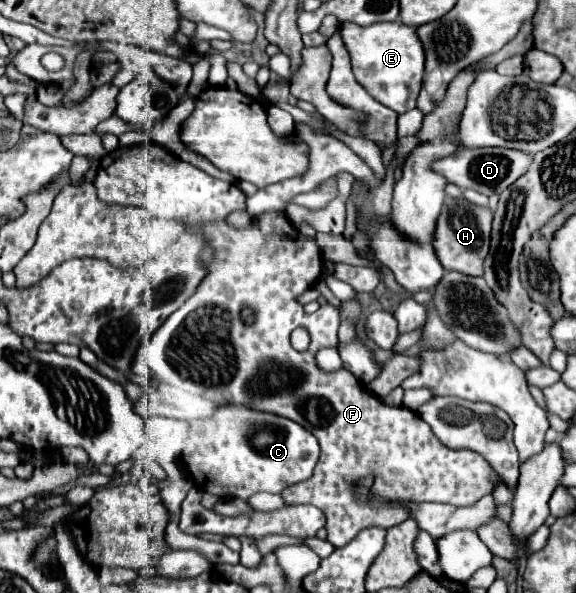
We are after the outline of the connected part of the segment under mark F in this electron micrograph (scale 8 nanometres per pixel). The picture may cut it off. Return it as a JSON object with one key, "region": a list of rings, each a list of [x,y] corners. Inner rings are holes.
{"region":[[[272,210],[272,212],[266,212],[266,214],[260,214],[260,216],[252,218],[252,222],[248,224],[248,228],[234,228],[234,226],[228,224],[228,220],[208,222],[206,226],[204,226],[204,224],[200,226],[198,234],[200,234],[200,236],[204,238],[204,242],[214,250],[212,260],[210,260],[208,266],[206,266],[206,276],[204,276],[204,280],[198,284],[196,292],[194,292],[176,312],[172,312],[172,314],[166,318],[166,322],[164,322],[150,338],[146,338],[146,340],[142,342],[142,346],[138,348],[138,354],[136,354],[136,360],[134,360],[134,366],[132,366],[132,368],[134,368],[134,370],[140,370],[142,366],[146,366],[148,372],[152,372],[152,374],[158,376],[162,382],[168,382],[168,384],[174,384],[174,374],[178,374],[180,380],[182,380],[184,390],[194,392],[194,394],[200,394],[200,396],[206,396],[206,398],[210,398],[210,400],[216,402],[216,404],[240,404],[240,406],[248,406],[250,410],[256,410],[256,412],[270,412],[270,414],[286,416],[286,418],[298,422],[300,426],[308,428],[308,430],[318,438],[318,442],[320,442],[320,460],[318,460],[318,464],[316,464],[316,468],[314,468],[312,478],[308,478],[308,480],[304,480],[304,482],[298,482],[298,484],[294,484],[294,486],[288,486],[288,488],[282,492],[282,498],[286,500],[286,504],[312,504],[312,506],[320,508],[320,510],[326,514],[328,542],[332,542],[334,546],[340,548],[340,546],[348,544],[348,542],[350,542],[360,530],[364,530],[364,528],[377,526],[388,529],[402,523],[409,518],[408,512],[400,506],[402,502],[444,502],[444,504],[454,504],[454,506],[470,506],[470,504],[478,502],[482,496],[486,496],[486,494],[492,492],[492,486],[494,486],[500,478],[498,478],[498,474],[494,474],[494,470],[490,468],[490,464],[488,464],[482,456],[478,456],[478,454],[472,452],[472,450],[454,450],[454,448],[444,446],[444,444],[436,438],[436,434],[430,430],[430,426],[426,426],[426,422],[422,422],[422,418],[418,416],[418,412],[412,412],[412,410],[408,410],[408,408],[404,408],[404,406],[388,406],[388,404],[384,404],[382,400],[378,400],[376,396],[372,396],[372,394],[366,390],[366,386],[362,386],[348,370],[342,368],[342,370],[336,370],[336,372],[324,372],[324,370],[318,368],[318,364],[316,364],[316,352],[318,352],[320,348],[338,344],[336,332],[338,332],[340,321],[339,313],[328,303],[321,306],[312,314],[304,314],[302,304],[296,300],[302,292],[306,292],[308,288],[312,288],[312,286],[320,280],[320,276],[322,276],[322,272],[324,272],[324,260],[322,260],[320,248],[318,248],[318,244],[316,244],[314,238],[308,238],[308,236],[304,236],[304,234],[298,234],[298,232],[292,228],[292,224],[288,222],[288,218],[286,218],[286,214],[284,214],[282,210]],[[298,326],[304,326],[304,328],[308,330],[311,338],[310,346],[308,346],[308,350],[304,350],[304,352],[294,350],[292,344],[290,344],[290,332],[292,332],[294,328],[298,328]],[[264,390],[274,392],[274,398],[264,398],[264,396],[262,396]],[[368,474],[374,476],[374,492],[376,492],[376,498],[378,498],[378,500],[390,500],[390,502],[394,502],[394,504],[374,508],[372,504],[366,504],[366,502],[360,502],[360,500],[352,498],[352,494],[350,494],[350,484],[352,484],[354,480],[358,480],[358,478],[366,478]]]}

